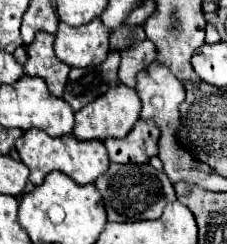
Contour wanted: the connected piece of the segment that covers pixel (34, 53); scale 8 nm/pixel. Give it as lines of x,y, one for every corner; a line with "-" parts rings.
38,32
34,42
26,48
26,52
28,52
28,62
24,64
24,72
28,76
42,78
48,84
48,90
56,98
62,98
68,82
70,66
56,58
54,36
46,32

